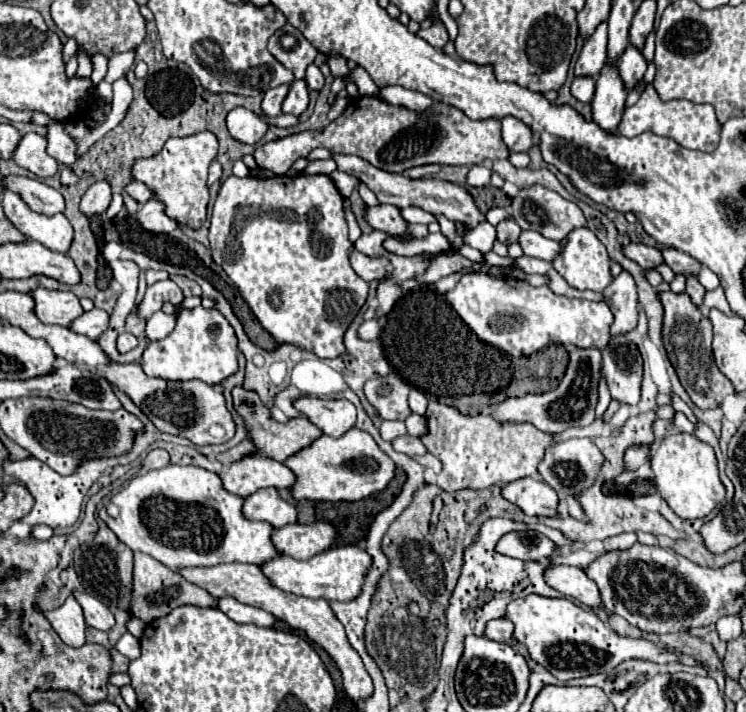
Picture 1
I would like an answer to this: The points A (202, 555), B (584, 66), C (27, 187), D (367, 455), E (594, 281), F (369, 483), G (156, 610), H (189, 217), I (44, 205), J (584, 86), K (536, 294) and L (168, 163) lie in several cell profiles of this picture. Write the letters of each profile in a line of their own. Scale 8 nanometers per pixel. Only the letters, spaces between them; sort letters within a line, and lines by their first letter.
A
B
C I
D F
E
G
H L
J
K

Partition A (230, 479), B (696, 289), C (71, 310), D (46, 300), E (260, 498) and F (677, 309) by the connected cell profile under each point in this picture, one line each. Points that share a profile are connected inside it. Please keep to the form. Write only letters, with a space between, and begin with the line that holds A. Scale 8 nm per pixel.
A
B
C D
E
F

